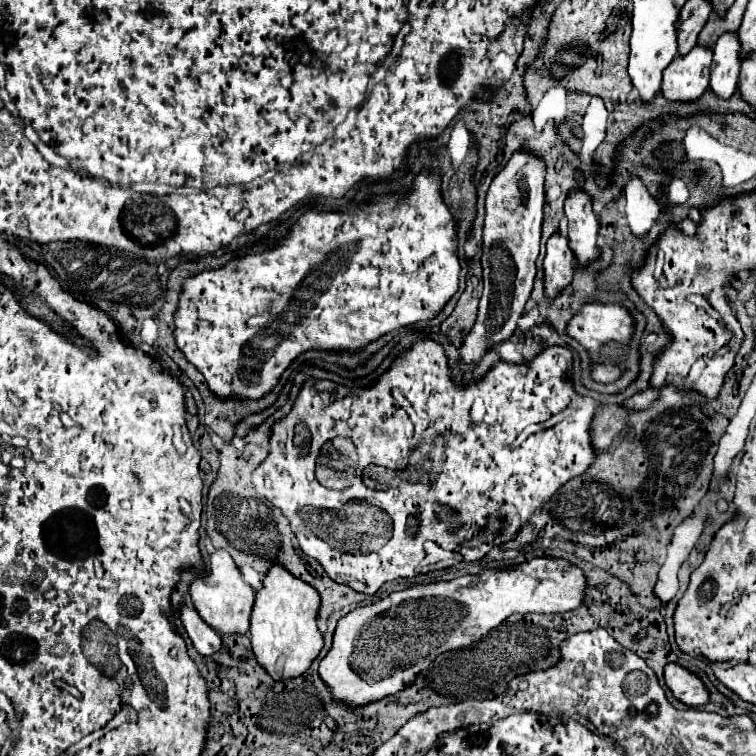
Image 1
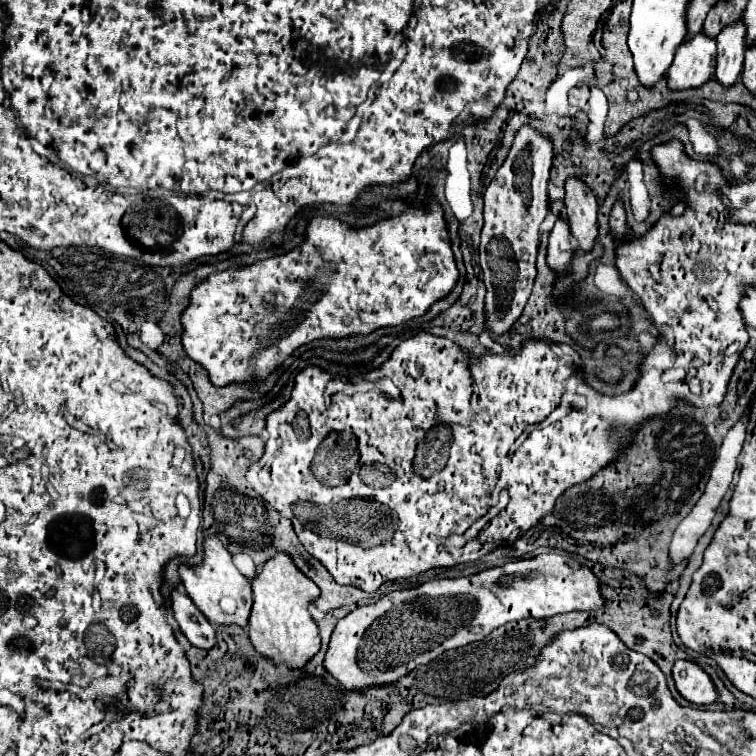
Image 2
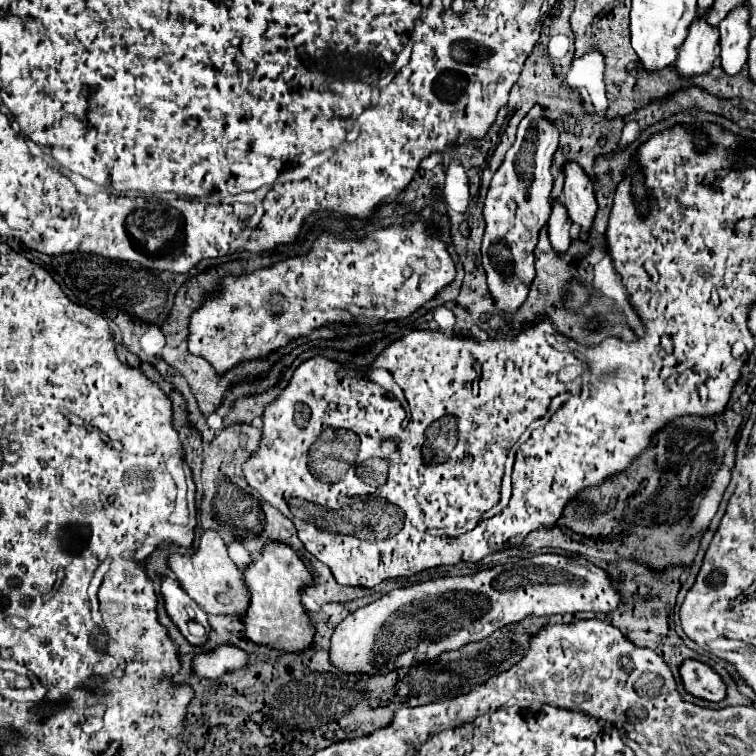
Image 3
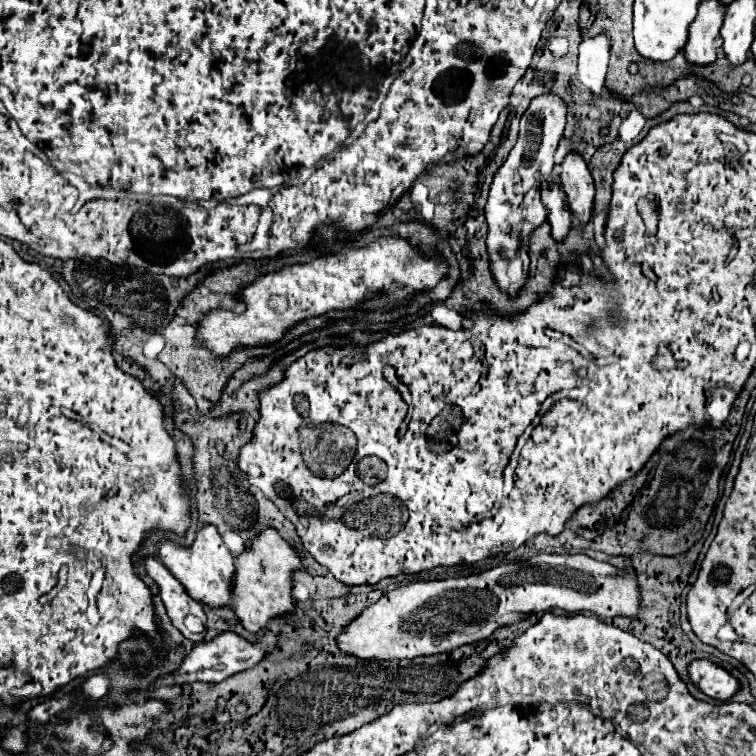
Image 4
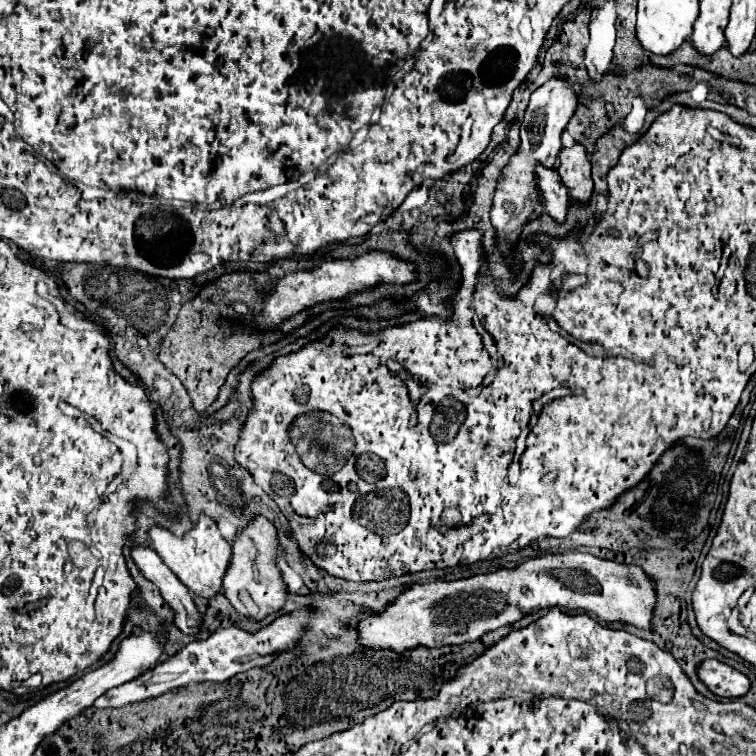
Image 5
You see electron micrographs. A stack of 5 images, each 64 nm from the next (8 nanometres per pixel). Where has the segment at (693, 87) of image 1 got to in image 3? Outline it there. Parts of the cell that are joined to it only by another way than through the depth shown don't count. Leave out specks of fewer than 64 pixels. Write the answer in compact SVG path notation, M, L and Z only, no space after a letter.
M700 18L700 22L692 22L688 38L678 50L678 58L674 62L676 74L682 78L706 74L714 68L718 54L718 30L712 30L712 26L708 26L704 18Z

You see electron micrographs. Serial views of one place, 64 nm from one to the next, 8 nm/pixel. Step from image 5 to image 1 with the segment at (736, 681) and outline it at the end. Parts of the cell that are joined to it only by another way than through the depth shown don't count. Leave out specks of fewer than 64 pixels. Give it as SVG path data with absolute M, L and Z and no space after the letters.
M678 664L664 666L664 682L672 690L674 698L678 698L686 706L702 706L708 702L708 690L702 680Z

